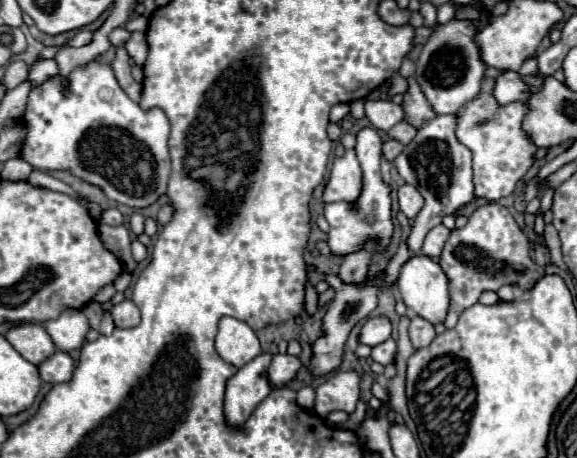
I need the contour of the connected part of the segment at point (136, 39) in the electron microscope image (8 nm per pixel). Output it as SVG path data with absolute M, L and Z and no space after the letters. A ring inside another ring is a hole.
M134 32L130 36L130 40L126 42L126 52L128 56L136 62L136 66L144 66L146 62L146 54L148 54L148 46L146 46L146 34L144 32Z

